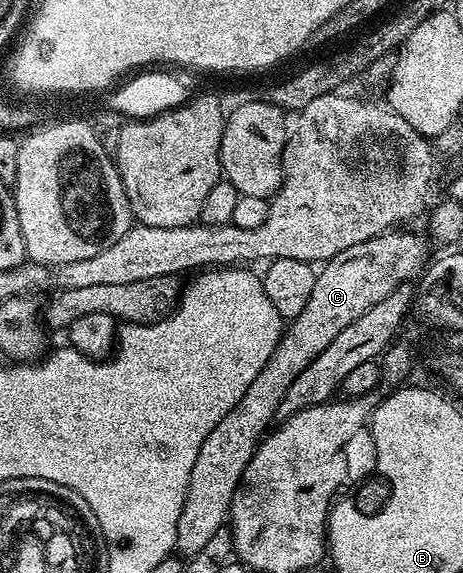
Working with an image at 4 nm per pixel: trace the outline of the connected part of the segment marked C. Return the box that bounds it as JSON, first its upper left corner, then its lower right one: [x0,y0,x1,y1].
[176,228,430,555]

